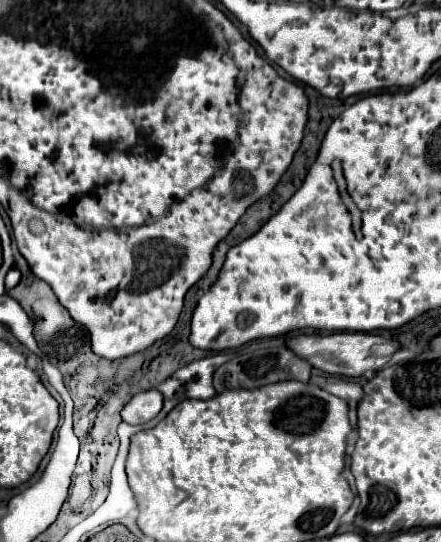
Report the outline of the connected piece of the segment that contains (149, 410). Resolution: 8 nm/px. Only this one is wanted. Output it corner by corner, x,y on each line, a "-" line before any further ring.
149,389
143,393
137,393
121,411
121,417
129,425
141,425
151,421
163,407
163,395
159,395
157,389

